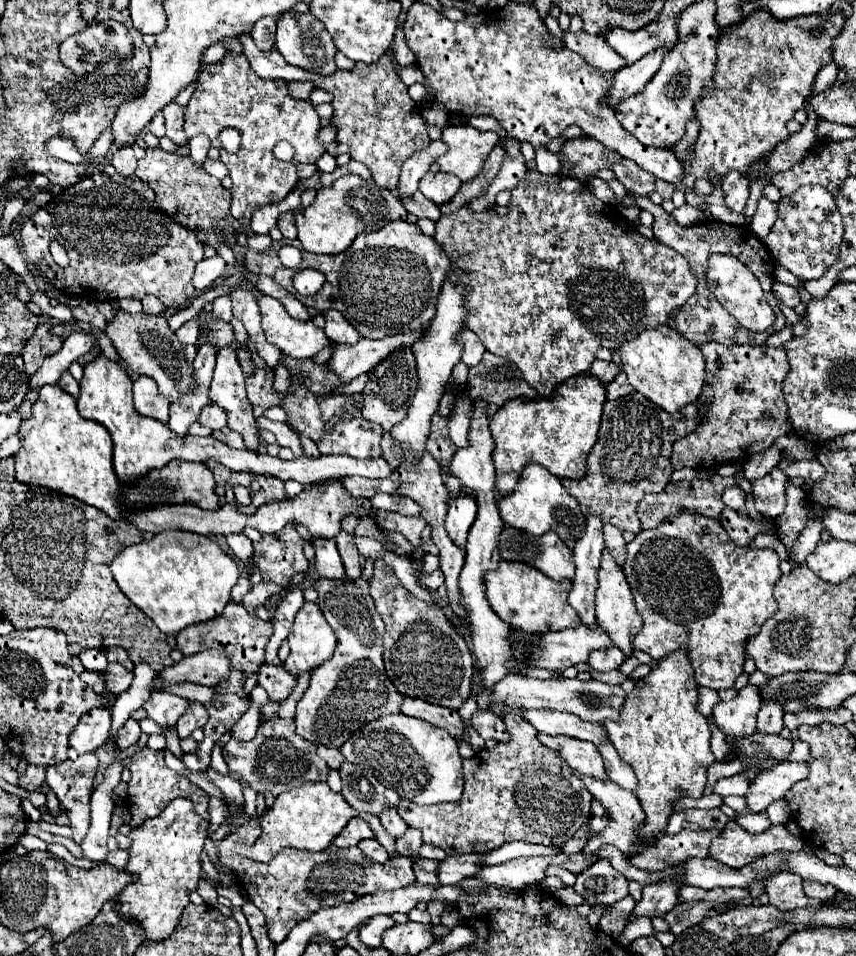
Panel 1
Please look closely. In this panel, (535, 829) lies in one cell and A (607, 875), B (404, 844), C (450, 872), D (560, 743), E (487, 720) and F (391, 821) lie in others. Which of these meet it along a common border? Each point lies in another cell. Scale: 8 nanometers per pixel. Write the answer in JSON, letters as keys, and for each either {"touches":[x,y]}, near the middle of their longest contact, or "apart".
{"A":"apart","B":{"touches":[419,831]},"C":{"touches":[464,853]},"D":{"touches":[554,750]},"E":{"touches":[507,729]},"F":{"touches":[402,818]}}

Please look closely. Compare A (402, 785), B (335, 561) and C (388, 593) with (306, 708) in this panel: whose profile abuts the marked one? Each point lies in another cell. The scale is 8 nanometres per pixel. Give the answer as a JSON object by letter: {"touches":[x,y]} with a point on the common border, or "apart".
{"A":{"touches":[366,724]},"B":{"touches":[332,579]},"C":{"touches":[381,641]}}

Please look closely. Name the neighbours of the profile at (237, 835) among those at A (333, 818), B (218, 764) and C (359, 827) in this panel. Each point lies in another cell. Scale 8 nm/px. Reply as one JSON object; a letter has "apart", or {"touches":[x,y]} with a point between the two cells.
{"A":{"touches":[285,848]},"B":"apart","C":{"touches":[343,847]}}

